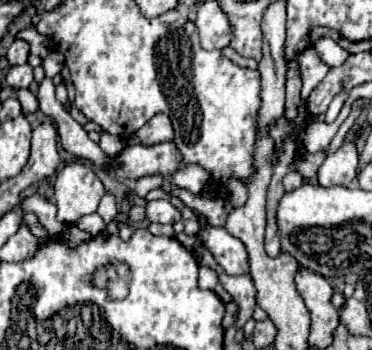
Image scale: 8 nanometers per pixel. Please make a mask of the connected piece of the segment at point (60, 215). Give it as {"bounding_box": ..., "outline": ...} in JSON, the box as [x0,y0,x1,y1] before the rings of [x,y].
{"bounding_box":[53,161,103,225],"outline":[[[83,161],[67,163],[55,179],[53,199],[57,205],[57,219],[65,225],[73,225],[79,217],[95,213],[103,193],[103,183],[91,167]]]}

